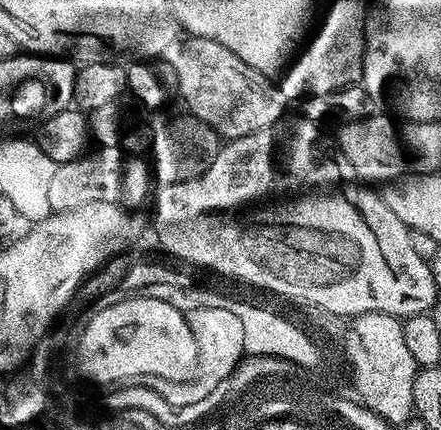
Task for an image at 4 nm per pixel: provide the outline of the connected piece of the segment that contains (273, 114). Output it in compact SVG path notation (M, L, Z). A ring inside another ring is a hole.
M192 35L184 38L178 44L174 55L173 66L177 95L183 98L184 105L188 107L186 110L192 116L203 121L205 125L211 126L224 140L257 133L257 129L273 127L284 118L283 110L289 107L289 100L283 96L279 86L269 77L265 77L265 73L257 73L257 69L253 69L253 65L245 65L245 61L241 61L241 57L237 57L237 53L233 53L233 49L225 49L225 45L211 41L209 37Z

